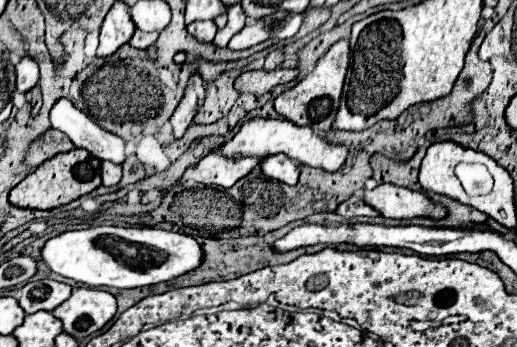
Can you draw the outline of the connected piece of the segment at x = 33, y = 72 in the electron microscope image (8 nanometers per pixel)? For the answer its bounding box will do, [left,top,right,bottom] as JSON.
[16,56,38,92]

